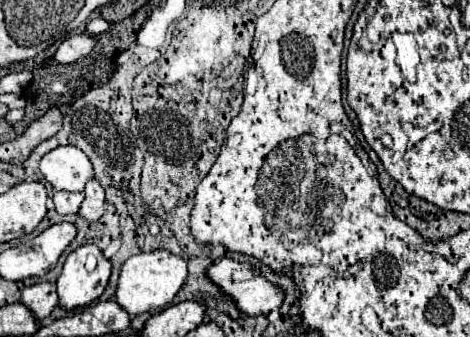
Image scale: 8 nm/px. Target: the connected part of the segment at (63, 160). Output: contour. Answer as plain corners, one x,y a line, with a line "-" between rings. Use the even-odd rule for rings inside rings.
58,146
42,156
40,172
54,190
84,192
84,184
92,178
92,164
76,146

